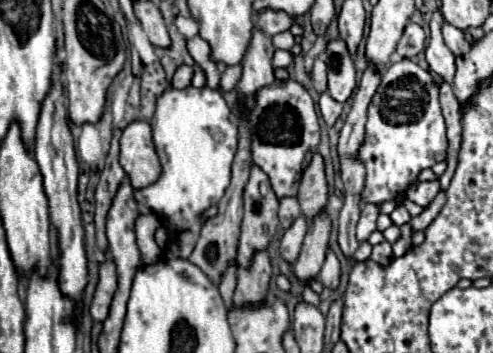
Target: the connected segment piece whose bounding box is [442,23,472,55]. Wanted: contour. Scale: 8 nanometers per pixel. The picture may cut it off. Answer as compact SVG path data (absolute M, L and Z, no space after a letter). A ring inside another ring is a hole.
M446 23L444 27L442 27L442 35L444 35L444 41L446 41L446 45L448 45L448 49L454 53L454 55L464 55L464 53L468 53L470 51L470 43L464 39L464 33L462 31L458 31L454 25L450 25L450 23Z

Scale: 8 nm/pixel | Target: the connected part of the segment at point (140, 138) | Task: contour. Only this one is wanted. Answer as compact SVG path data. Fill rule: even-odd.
M132 121L120 139L120 165L134 189L148 187L160 175L160 161L152 143L152 129L146 121Z

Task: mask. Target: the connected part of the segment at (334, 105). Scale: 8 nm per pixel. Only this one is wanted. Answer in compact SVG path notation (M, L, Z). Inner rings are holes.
M322 93L322 95L320 95L318 105L320 105L322 119L326 121L326 125L328 125L328 127L332 127L332 125L338 121L340 113L342 113L342 103L334 101L334 99L332 99L328 93Z

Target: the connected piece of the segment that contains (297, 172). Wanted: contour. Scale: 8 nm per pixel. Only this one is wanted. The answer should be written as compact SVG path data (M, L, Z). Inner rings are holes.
M274 81L266 87L262 87L262 91L258 91L254 95L254 105L248 107L246 99L238 93L236 97L236 111L238 115L248 115L248 129L252 135L252 159L254 163L270 177L272 189L278 197L288 197L288 195L296 195L298 193L298 179L302 175L302 171L308 167L312 155L318 149L320 143L320 125L318 125L318 117L316 117L316 109L314 109L314 101L310 97L310 93L296 81Z

